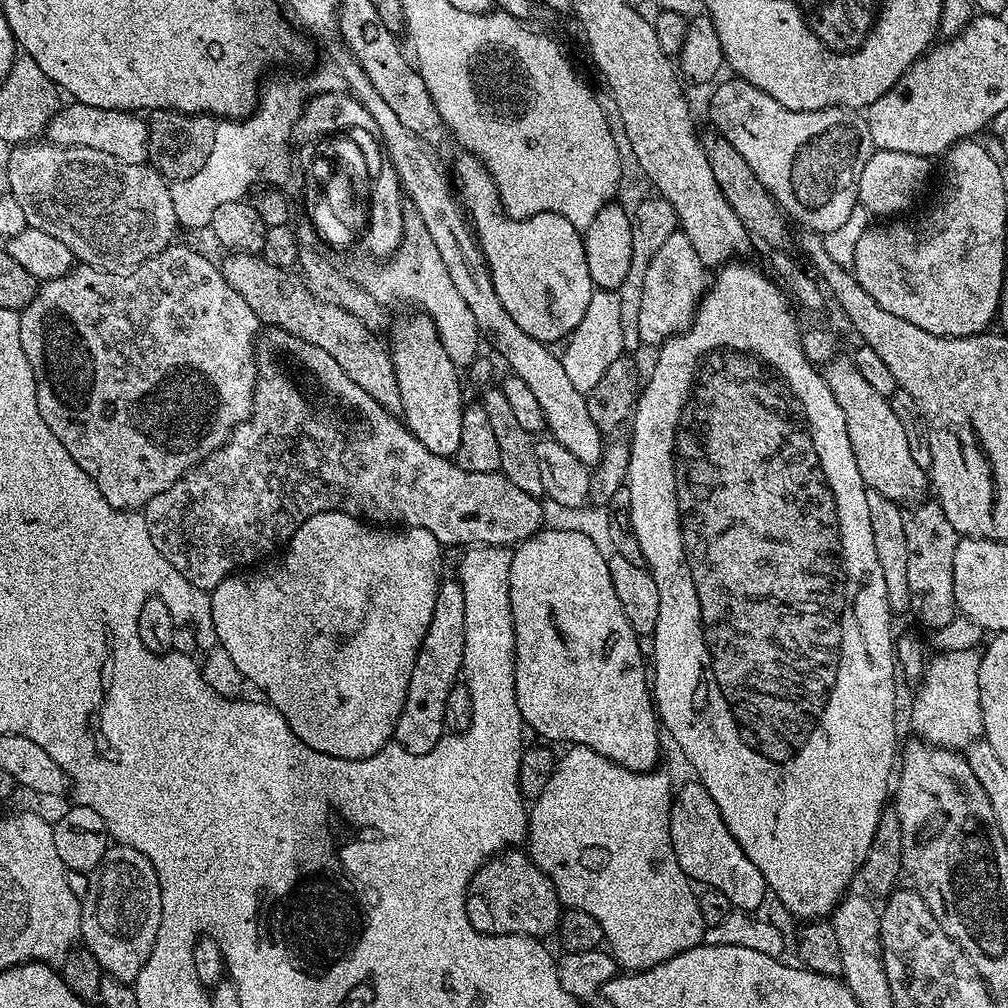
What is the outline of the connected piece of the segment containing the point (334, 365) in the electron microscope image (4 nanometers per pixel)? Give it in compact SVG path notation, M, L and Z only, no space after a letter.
M271 326L265 327L261 331L255 350L256 385L252 399L252 412L248 419L243 420L229 434L227 442L222 447L214 449L201 464L196 464L185 476L178 478L178 482L174 482L174 486L162 490L162 494L154 494L154 498L150 498L150 502L146 502L142 509L142 515L146 518L146 527L150 530L150 537L154 538L154 546L158 546L163 558L166 558L170 565L174 566L179 574L182 574L182 577L186 578L194 587L205 590L214 589L218 586L218 582L222 582L233 572L243 569L245 566L255 565L261 558L271 557L273 553L287 545L288 539L296 533L298 526L302 526L302 522L306 522L306 518L319 512L345 512L355 516L357 520L371 522L376 526L407 526L430 530L430 534L434 534L434 538L441 546L448 546L448 544L515 546L520 541L528 540L534 533L541 531L542 525L545 523L545 521L543 522L544 512L540 509L541 501L537 497L526 494L523 490L518 490L518 487L514 486L501 471L487 472L486 474L467 472L458 467L455 459L430 454L430 450L426 450L426 446L422 446L422 442L418 442L418 438L414 438L414 434L403 419L397 418L389 411L387 414L382 414L382 410L378 410L378 406L374 406L376 400L370 398L370 394L362 394L362 390L352 392L352 396L356 398L356 402L354 402L356 406L346 406L346 402L336 406L334 404L336 390L348 390L348 384L352 380L344 378L346 370L342 370L342 366L338 366L338 362L334 362L334 358L330 358L330 354L326 354L326 350L321 350L320 347L314 346L286 330Z

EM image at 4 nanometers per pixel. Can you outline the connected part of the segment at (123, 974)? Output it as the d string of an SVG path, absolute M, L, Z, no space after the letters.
M126 844L111 845L102 862L89 873L89 886L80 904L80 937L88 952L94 954L101 971L124 983L135 983L138 974L149 960L161 926L161 887L154 866L141 851Z

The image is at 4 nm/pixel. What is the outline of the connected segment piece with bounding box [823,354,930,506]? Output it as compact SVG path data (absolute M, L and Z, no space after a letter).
M843 354L830 360L823 369L824 381L830 386L830 394L834 394L834 402L842 406L842 414L846 418L846 434L850 434L850 446L854 450L854 458L858 462L858 474L862 474L864 487L890 498L901 506L912 506L925 499L930 492L930 476L925 468L918 466L910 454L910 442L906 442L906 430L902 430L902 422L894 415L889 397L878 394L862 373L852 358Z

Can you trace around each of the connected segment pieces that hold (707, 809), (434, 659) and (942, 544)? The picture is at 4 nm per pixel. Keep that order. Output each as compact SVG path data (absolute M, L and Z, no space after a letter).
M701 786L688 787L680 793L673 813L673 835L680 855L678 866L682 866L689 880L697 885L705 884L705 889L721 892L729 905L741 913L752 914L757 911L755 908L763 906L769 890L768 883L762 878L762 870L746 858L738 842L732 843L732 835L728 836L712 800L701 791Z
M441 579L434 600L434 618L430 618L426 638L422 638L394 737L395 743L401 744L410 754L426 754L434 750L434 746L438 746L440 739L446 735L446 698L449 697L451 688L461 679L465 645L466 598L462 594L462 586L459 579Z
M920 502L905 515L906 526L906 580L910 586L911 615L916 615L929 630L950 626L957 619L954 598L954 550L962 538L950 526L939 503Z

